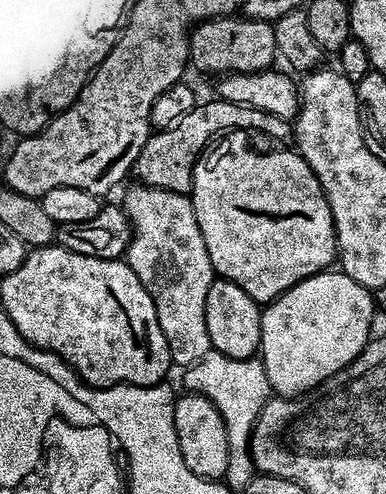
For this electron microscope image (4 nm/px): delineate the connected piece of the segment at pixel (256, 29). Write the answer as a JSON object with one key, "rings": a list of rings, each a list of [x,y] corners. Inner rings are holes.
{"rings":[[[219,20],[203,21],[192,29],[188,42],[191,67],[200,72],[213,72],[213,77],[229,76],[232,72],[263,72],[277,63],[274,30],[267,20]]]}

